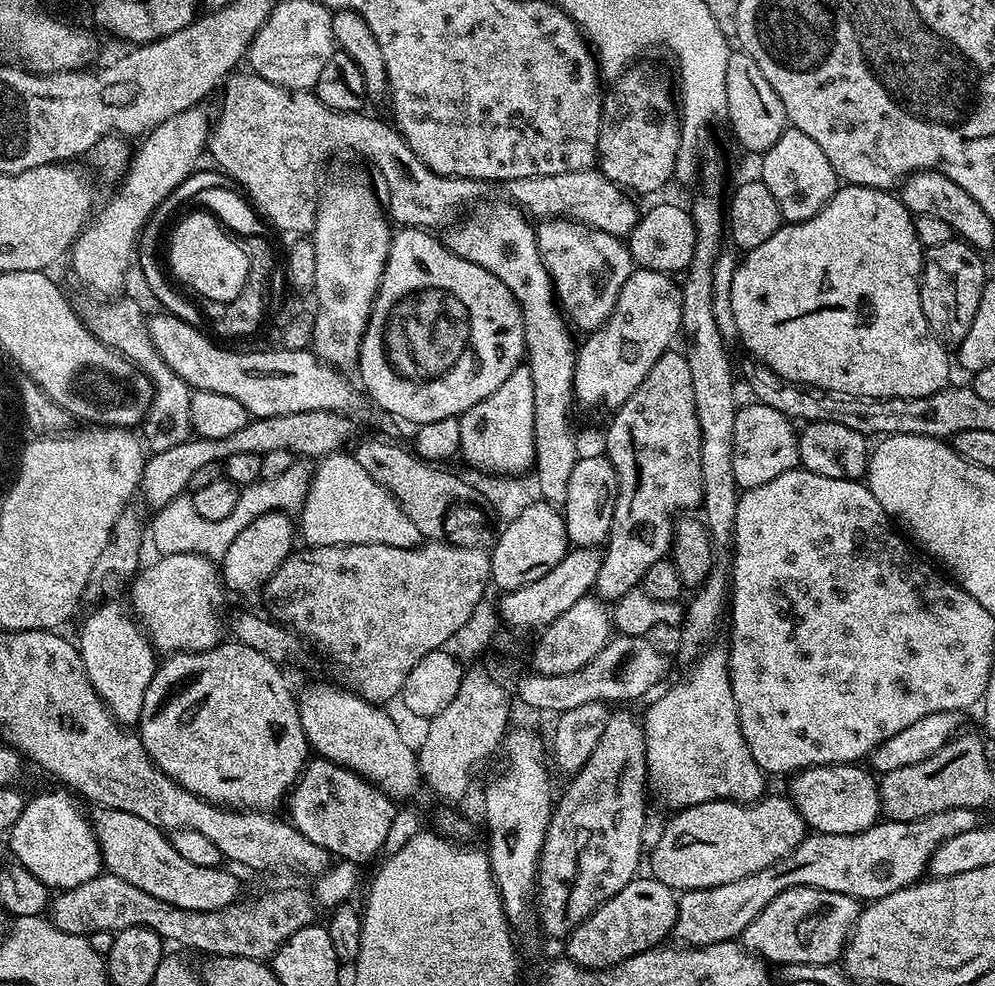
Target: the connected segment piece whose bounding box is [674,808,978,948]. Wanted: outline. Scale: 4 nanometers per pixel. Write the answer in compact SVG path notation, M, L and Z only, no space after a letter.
M955 808L954 810L942 810L930 814L926 818L918 818L910 822L898 822L897 820L884 820L877 822L864 832L854 834L819 834L805 835L804 841L790 854L770 866L766 870L758 870L758 874L746 874L746 878L738 878L738 882L726 882L726 886L710 886L699 888L693 892L683 893L678 900L678 914L674 936L681 945L693 948L704 948L708 944L717 944L723 940L736 940L743 937L746 926L778 898L791 888L817 888L818 890L830 890L838 894L853 896L861 902L871 902L878 898L886 898L886 894L894 894L903 888L909 888L917 883L928 872L928 863L932 860L934 850L942 846L950 838L958 834L966 834L966 830L974 830L978 827L977 809Z

